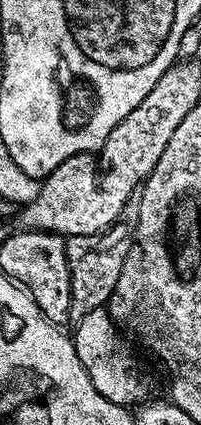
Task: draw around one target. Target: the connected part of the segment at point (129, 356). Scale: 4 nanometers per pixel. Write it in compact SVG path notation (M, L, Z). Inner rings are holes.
M108 308L90 311L84 319L75 323L74 329L77 330L72 330L71 333L73 346L79 355L79 363L83 363L91 383L95 383L95 391L99 391L99 395L116 405L140 406L150 396L149 385L145 382L145 373L141 370L136 355L133 354L134 346L109 317Z

